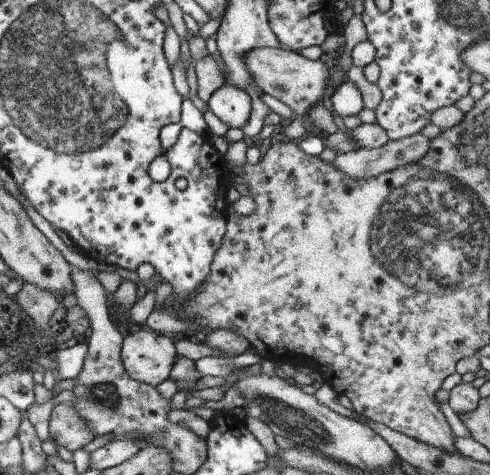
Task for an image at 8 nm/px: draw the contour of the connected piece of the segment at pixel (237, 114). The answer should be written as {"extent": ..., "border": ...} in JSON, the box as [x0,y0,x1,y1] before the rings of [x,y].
{"extent":[208,84,251,128],"border":[[[224,84],[209,99],[208,109],[229,128],[243,128],[249,121],[251,97],[245,90]]]}

